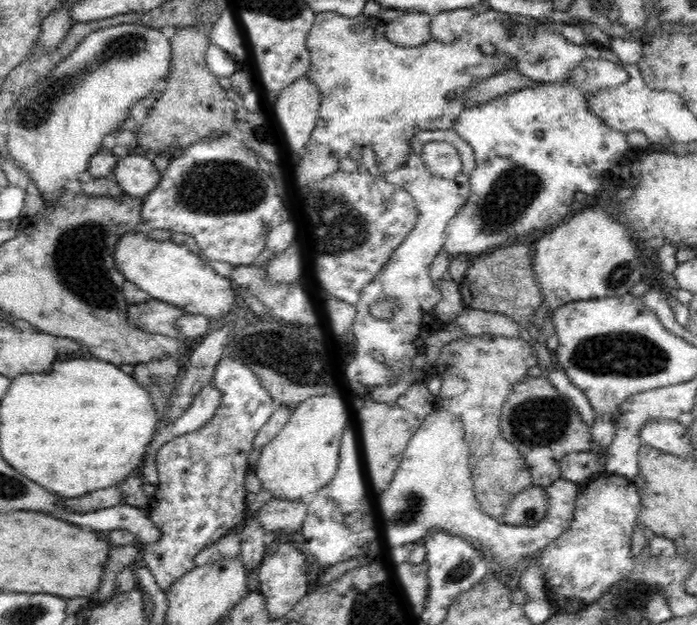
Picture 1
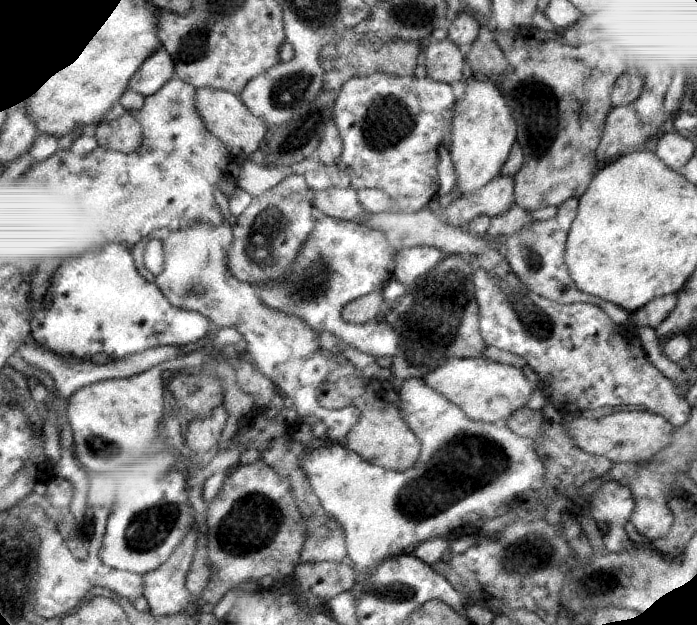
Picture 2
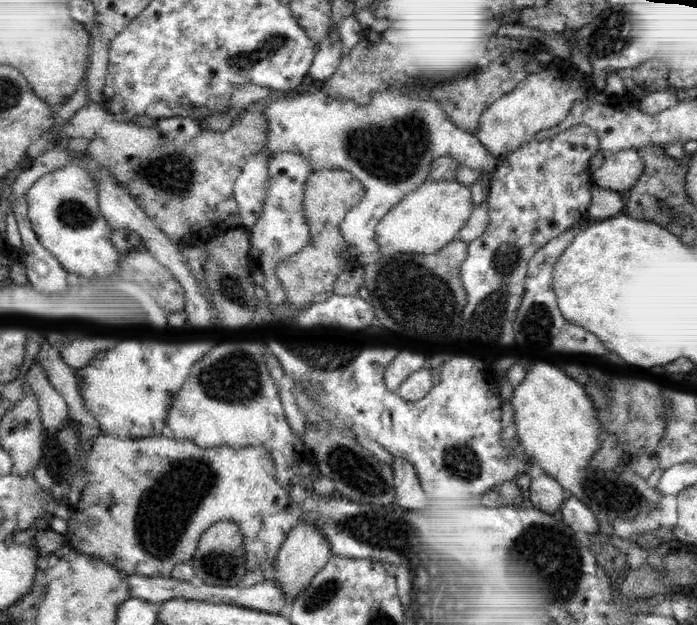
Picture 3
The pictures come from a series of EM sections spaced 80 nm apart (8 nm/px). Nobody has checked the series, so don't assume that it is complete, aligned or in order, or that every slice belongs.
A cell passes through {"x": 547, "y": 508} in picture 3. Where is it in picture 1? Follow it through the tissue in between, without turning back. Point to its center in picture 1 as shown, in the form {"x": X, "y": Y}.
{"x": 137, "y": 176}

